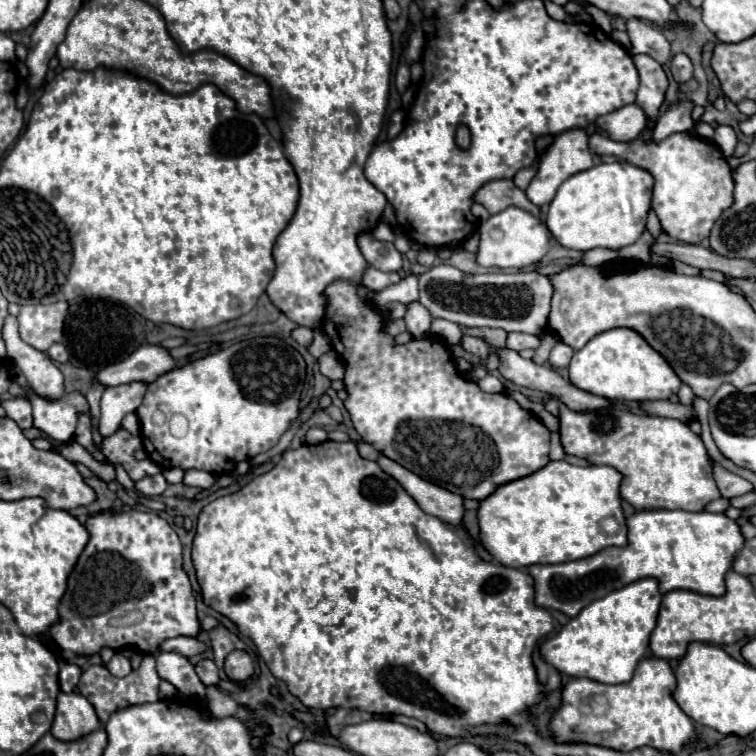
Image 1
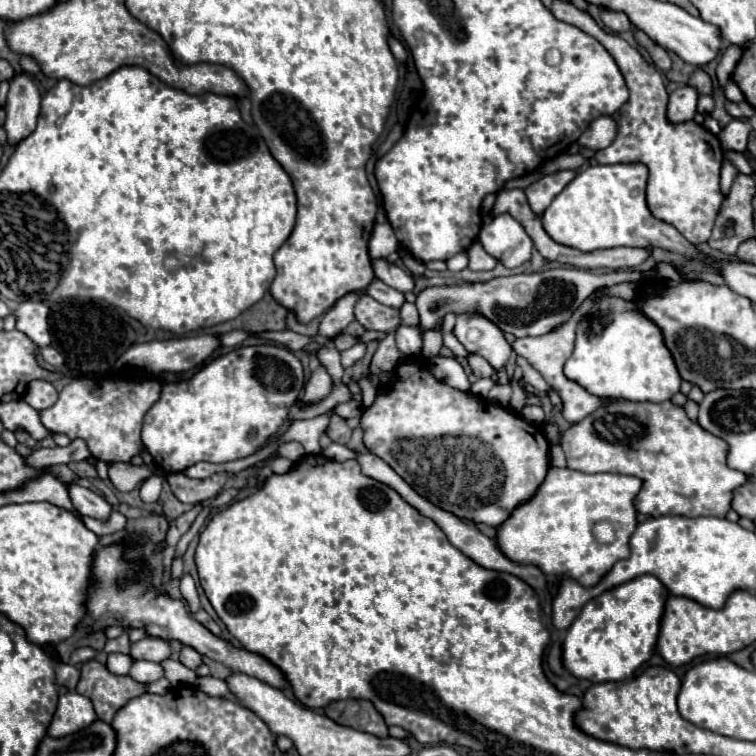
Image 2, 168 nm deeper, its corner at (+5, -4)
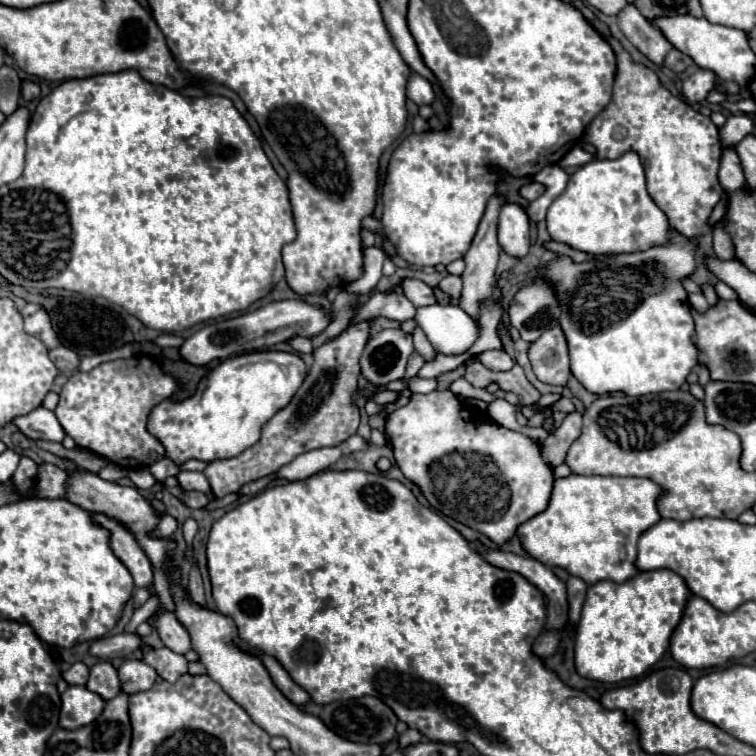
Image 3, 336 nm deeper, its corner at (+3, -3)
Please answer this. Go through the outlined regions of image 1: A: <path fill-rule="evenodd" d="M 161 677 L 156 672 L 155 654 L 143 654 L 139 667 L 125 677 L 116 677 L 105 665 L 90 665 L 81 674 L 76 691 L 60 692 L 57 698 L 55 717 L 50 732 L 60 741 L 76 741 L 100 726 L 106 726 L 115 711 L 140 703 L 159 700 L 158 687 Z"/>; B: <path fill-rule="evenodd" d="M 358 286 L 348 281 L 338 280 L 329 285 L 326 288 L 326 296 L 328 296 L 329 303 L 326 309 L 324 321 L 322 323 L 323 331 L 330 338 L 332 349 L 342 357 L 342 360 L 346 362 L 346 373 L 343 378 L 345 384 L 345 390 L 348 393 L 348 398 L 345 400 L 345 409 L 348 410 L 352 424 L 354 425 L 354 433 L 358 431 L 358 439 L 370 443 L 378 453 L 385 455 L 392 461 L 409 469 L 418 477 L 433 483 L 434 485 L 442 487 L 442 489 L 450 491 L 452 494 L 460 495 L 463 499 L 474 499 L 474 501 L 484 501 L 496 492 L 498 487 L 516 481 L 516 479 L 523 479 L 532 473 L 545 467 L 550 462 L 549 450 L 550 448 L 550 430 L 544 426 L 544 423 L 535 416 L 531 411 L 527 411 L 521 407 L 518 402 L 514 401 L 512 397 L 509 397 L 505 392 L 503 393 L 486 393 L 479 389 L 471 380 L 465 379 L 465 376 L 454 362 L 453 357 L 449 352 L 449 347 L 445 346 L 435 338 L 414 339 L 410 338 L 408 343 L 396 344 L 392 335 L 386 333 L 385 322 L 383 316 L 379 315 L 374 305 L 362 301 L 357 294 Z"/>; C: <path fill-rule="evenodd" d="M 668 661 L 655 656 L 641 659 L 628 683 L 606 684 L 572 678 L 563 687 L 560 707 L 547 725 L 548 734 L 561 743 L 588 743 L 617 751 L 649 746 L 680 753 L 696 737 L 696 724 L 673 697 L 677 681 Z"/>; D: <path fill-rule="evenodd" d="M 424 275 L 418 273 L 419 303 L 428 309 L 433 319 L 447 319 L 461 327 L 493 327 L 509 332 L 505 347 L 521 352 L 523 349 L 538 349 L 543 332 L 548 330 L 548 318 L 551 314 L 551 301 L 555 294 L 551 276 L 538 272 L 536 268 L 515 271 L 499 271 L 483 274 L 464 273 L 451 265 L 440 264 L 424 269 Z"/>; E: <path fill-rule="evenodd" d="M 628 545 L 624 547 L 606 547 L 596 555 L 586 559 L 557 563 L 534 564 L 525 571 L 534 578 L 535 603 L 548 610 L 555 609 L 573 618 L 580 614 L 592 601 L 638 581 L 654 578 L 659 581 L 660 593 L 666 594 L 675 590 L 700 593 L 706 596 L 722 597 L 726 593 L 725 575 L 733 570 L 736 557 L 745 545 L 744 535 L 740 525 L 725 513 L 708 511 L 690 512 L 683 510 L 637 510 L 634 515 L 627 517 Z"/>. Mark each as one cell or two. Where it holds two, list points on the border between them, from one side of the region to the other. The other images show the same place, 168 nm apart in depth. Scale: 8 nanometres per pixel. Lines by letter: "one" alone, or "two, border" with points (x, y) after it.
A: two, border (76, 691), (93, 706), (101, 725)
B: one
C: one
D: two, border (509, 332), (518, 331), (540, 335)
E: one

